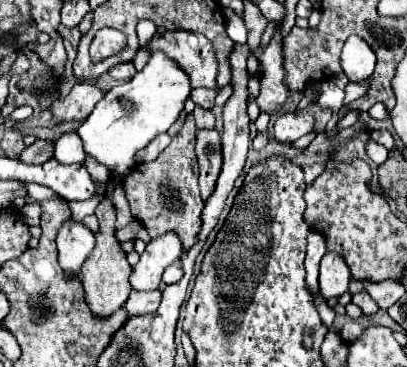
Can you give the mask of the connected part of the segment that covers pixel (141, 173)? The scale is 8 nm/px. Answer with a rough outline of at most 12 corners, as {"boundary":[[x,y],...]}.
{"boundary":[[194,115],[158,159],[124,183],[146,231],[196,243],[198,189]]}

